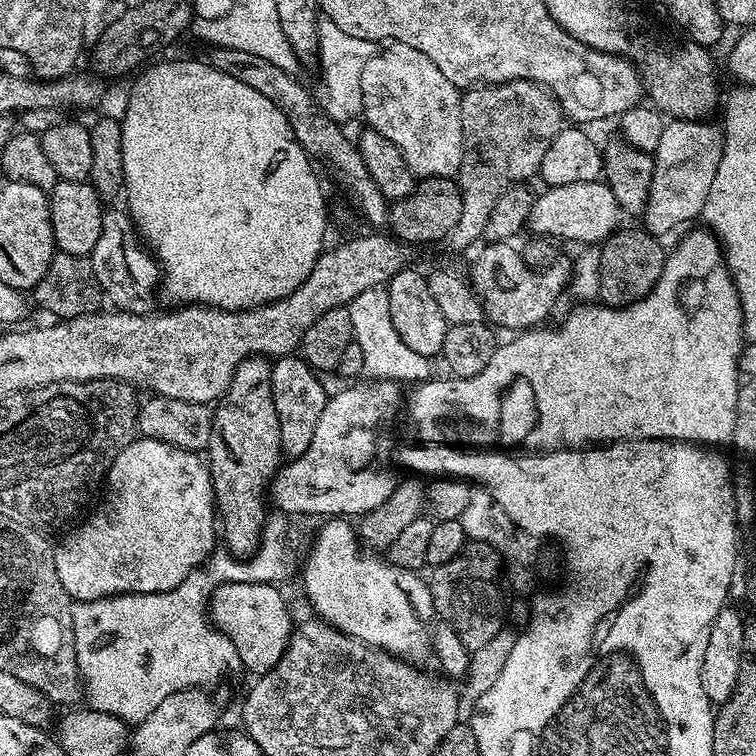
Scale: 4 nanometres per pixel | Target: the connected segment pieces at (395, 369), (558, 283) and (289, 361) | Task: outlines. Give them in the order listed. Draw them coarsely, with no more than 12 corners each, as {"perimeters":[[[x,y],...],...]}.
{"perimeters":[[[383,287],[347,310],[362,346],[365,377],[429,379],[429,357],[414,354],[394,322]],[[488,242],[467,279],[497,329],[535,328],[566,276]],[[299,355],[272,364],[280,450],[306,454],[329,393]]]}

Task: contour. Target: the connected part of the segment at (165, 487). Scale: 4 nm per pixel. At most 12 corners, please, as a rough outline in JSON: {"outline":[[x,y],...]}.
{"outline":[[132,440],[56,548],[73,601],[169,592],[218,544],[199,451]]}

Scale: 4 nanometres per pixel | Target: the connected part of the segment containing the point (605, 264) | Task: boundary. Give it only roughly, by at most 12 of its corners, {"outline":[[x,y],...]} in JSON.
{"outline":[[643,227],[599,245],[598,296],[641,300],[664,269],[666,248]]}

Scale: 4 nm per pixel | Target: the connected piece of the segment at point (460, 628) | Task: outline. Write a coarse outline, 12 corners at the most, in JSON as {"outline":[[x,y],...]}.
{"outline":[[481,540],[435,565],[435,615],[469,653],[505,627],[500,554]]}

